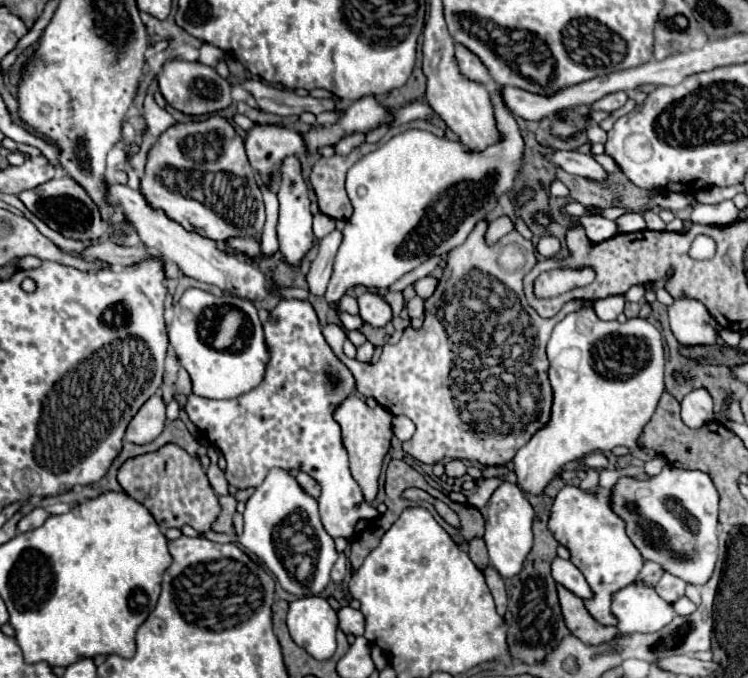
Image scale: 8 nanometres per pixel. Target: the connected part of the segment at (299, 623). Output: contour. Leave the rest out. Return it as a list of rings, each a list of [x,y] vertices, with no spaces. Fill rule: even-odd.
[[[321,595],[295,599],[289,605],[287,627],[291,639],[315,659],[329,659],[335,653],[337,613]]]

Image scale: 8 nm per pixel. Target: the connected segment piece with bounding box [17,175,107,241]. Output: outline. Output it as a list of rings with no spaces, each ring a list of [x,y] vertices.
[[[63,175],[63,177],[55,177],[47,183],[43,183],[41,187],[37,189],[27,189],[27,191],[21,191],[17,195],[23,205],[35,215],[39,217],[43,223],[47,223],[53,231],[59,231],[61,235],[65,237],[73,237],[73,239],[97,239],[103,235],[103,231],[107,229],[103,217],[101,217],[101,211],[97,207],[97,203],[89,197],[89,193],[75,181],[71,179],[69,175]]]

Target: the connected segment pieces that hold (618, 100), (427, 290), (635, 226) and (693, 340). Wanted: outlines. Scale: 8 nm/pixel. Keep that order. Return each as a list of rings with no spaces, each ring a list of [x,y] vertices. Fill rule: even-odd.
[[[617,91],[617,93],[609,93],[603,99],[599,99],[597,103],[593,103],[593,111],[615,111],[619,107],[623,107],[623,103],[627,101],[627,93],[625,91]]]
[[[427,275],[427,277],[423,277],[423,279],[419,279],[419,281],[415,283],[415,291],[417,291],[417,295],[419,295],[419,297],[429,299],[429,297],[435,293],[437,283],[439,283],[439,279],[435,279],[435,277]]]
[[[623,213],[621,217],[615,219],[617,227],[621,233],[631,233],[631,231],[643,231],[645,229],[645,219],[641,213]]]
[[[675,299],[669,307],[669,321],[673,335],[685,347],[717,343],[717,331],[709,323],[711,315],[707,307],[695,299]]]

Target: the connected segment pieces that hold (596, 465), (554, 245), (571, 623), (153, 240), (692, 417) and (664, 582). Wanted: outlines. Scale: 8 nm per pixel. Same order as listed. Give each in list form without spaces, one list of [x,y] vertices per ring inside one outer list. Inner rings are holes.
[[[594,453],[581,459],[581,463],[585,468],[601,470],[607,467],[608,459],[602,453]]]
[[[543,236],[536,245],[538,253],[545,257],[554,257],[561,249],[561,243],[553,236]]]
[[[557,585],[557,595],[559,595],[559,605],[565,625],[577,639],[589,645],[599,645],[617,635],[615,627],[601,627],[595,619],[591,619],[591,615],[583,607],[583,601],[571,591],[567,591],[565,587]]]
[[[105,179],[105,199],[111,207],[115,207],[115,211],[121,211],[123,217],[135,227],[139,239],[159,251],[161,257],[173,261],[179,265],[179,269],[187,275],[187,277],[193,277],[197,281],[203,281],[203,283],[211,283],[211,285],[217,285],[221,291],[227,291],[231,295],[239,295],[243,299],[249,299],[249,301],[257,301],[257,299],[265,299],[265,279],[263,279],[263,273],[233,257],[233,255],[227,255],[219,249],[219,245],[207,237],[201,237],[193,231],[185,231],[179,223],[173,223],[171,219],[165,219],[165,215],[161,215],[161,211],[153,211],[149,209],[149,205],[145,203],[143,195],[139,191],[133,191],[129,189],[127,185],[121,185],[121,183],[111,183]]]
[[[697,389],[681,401],[681,419],[687,427],[703,427],[713,421],[713,400],[705,389]]]
[[[663,573],[661,581],[655,585],[655,591],[667,601],[667,603],[675,603],[679,597],[685,595],[685,581],[671,575],[671,573]]]

